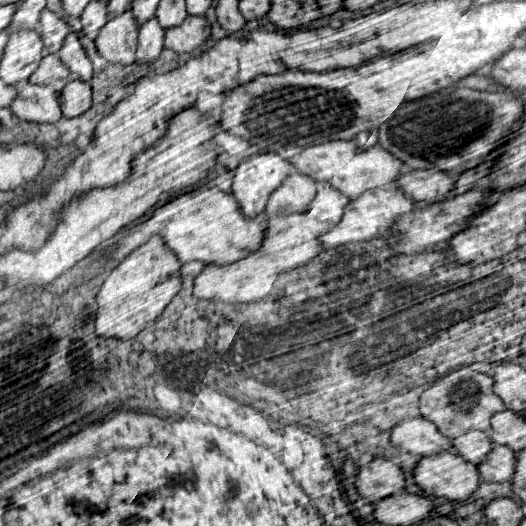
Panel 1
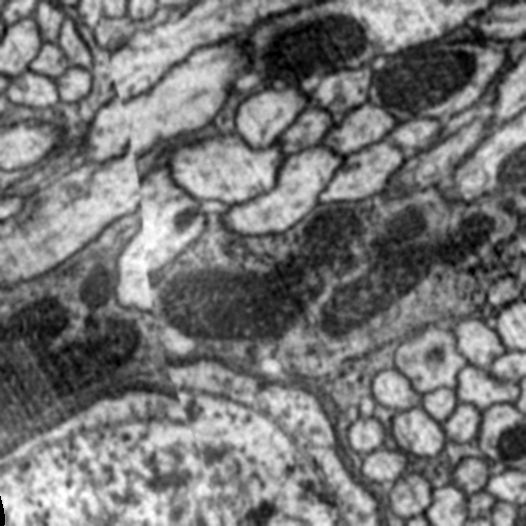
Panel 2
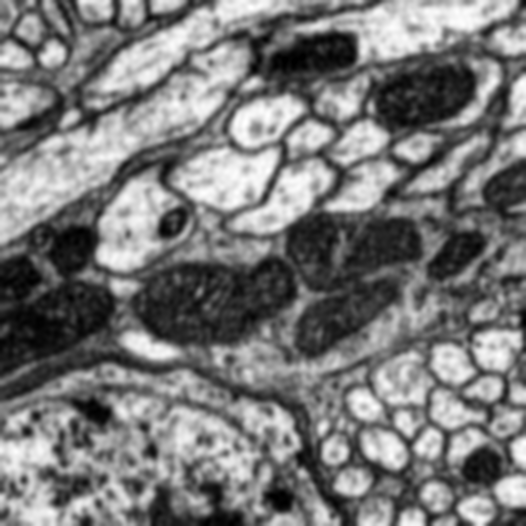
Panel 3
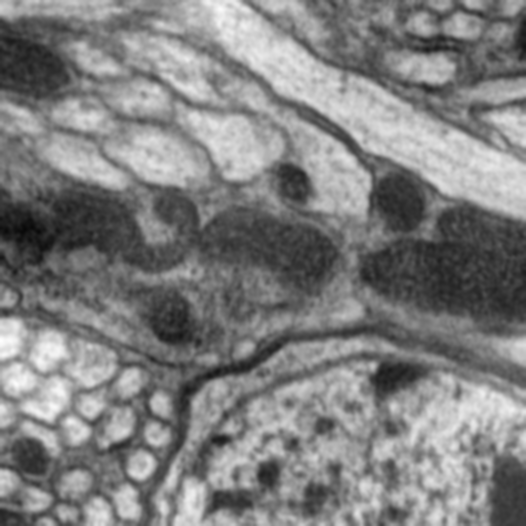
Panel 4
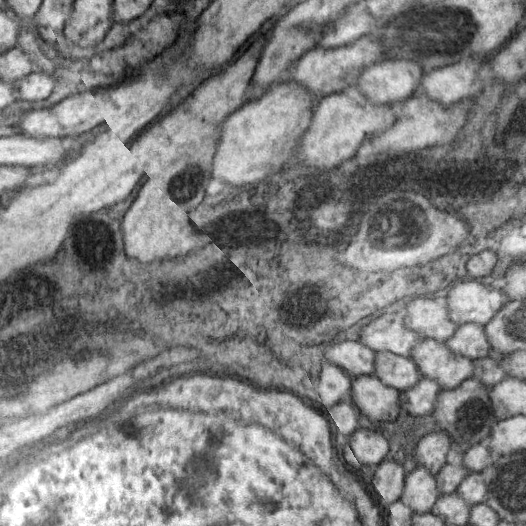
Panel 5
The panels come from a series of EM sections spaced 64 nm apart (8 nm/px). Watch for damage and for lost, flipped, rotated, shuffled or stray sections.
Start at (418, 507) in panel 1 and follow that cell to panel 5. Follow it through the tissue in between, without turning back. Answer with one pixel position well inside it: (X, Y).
(369, 448)

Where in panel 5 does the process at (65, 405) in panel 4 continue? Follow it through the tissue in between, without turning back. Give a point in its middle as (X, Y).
(433, 360)

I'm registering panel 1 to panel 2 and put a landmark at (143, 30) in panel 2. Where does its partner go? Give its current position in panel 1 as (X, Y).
(146, 78)

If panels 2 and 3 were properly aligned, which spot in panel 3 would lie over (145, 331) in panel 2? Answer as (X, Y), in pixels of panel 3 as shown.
(116, 299)

